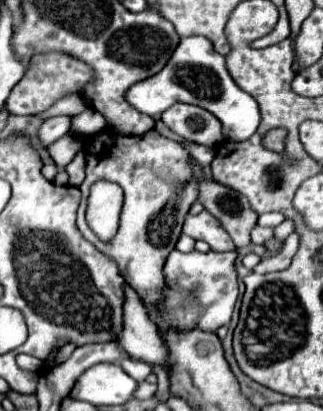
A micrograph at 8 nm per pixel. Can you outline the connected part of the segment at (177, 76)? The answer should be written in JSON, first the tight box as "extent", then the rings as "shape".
{"extent":[125,36,259,140],"shape":[[[203,36],[181,38],[179,46],[171,54],[163,70],[131,86],[125,92],[125,100],[137,112],[153,118],[159,118],[175,102],[197,104],[221,120],[225,140],[247,140],[259,126],[259,106],[253,102],[251,96],[247,96],[243,90],[235,86],[235,82],[227,74],[225,58],[217,54],[211,42]]]}

